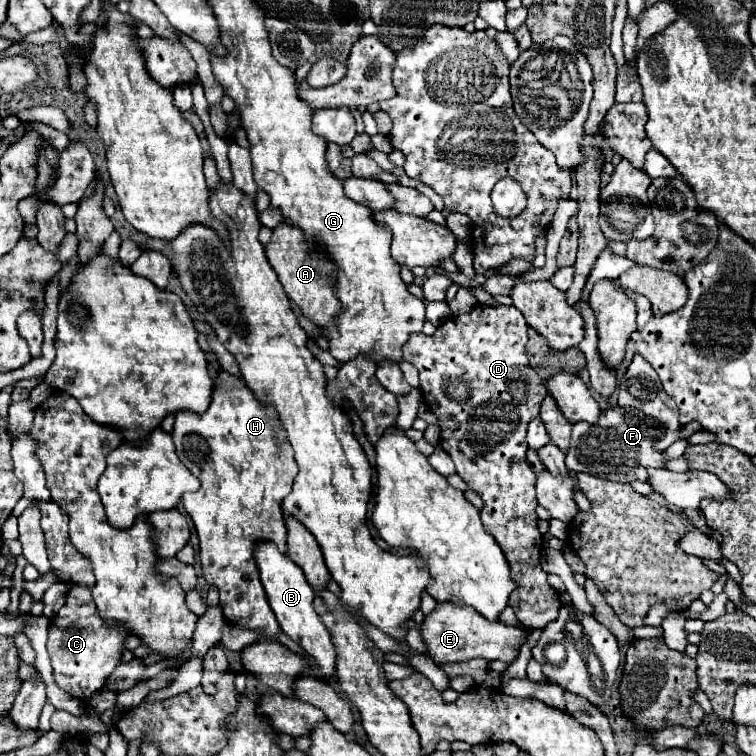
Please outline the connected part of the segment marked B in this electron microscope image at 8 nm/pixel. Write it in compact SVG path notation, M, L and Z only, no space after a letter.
M262 540L254 546L254 560L258 564L260 570L260 580L262 586L268 594L268 602L272 612L276 614L276 620L282 628L282 632L286 636L290 636L294 642L298 642L318 664L320 672L316 672L316 676L320 678L332 678L334 676L334 656L336 656L336 648L332 644L330 632L324 626L324 622L320 620L320 616L314 610L314 590L308 584L308 580L304 578L302 568L290 560L288 554L280 552L278 546L270 540Z

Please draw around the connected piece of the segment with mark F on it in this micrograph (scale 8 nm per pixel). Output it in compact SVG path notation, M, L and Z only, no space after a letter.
M618 404L602 410L600 418L596 424L588 424L588 422L576 422L572 426L572 446L566 454L566 466L570 472L588 472L594 474L598 478L606 478L606 480L614 480L614 482L622 482L622 484L632 484L634 480L646 482L648 480L648 468L664 468L668 458L664 456L664 452L656 450L656 440L664 436L664 426L652 418L640 416L640 414L632 414L632 410L628 408L620 408Z

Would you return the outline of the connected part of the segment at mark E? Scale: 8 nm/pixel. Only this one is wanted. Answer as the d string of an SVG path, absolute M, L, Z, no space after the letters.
M440 602L436 608L424 616L424 620L418 626L420 636L428 648L428 656L436 664L448 664L448 662L466 662L474 658L484 660L502 660L502 662L514 662L518 658L520 648L530 638L532 628L528 626L510 626L500 620L488 620L482 614L478 614L470 606L454 606L452 602Z

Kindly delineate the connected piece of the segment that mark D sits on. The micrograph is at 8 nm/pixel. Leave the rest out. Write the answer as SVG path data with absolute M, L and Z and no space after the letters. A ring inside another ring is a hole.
M477 304L474 310L468 313L460 314L460 316L450 316L444 324L440 324L440 326L436 328L436 332L434 332L432 336L426 336L426 334L422 334L422 332L420 332L420 334L412 334L410 340L406 342L406 346L402 348L402 352L404 352L404 360L412 362L412 364L418 368L418 372L420 372L420 390L422 390L424 402L426 402L426 406L430 408L430 412L436 416L438 426L440 426L440 430L442 430L442 434L440 434L440 438L442 438L442 442L440 442L442 450L446 450L446 452L450 454L450 458L454 460L454 464L456 464L456 474L468 484L470 490L478 492L478 494L482 496L482 500L484 500L484 508L480 510L480 512L482 512L480 518L482 518L482 522L484 522L484 526L486 526L486 532L492 534L492 536L496 538L498 546L502 548L502 552L504 552L504 556L506 556L506 560L508 560L508 564L510 564L512 580L516 582L516 590L510 594L510 606L512 606L516 618L518 618L520 622L526 622L528 626L542 628L542 626L546 626L546 622L552 622L552 618L558 616L558 608L560 608L560 606L558 606L558 596L556 596L558 592L548 584L546 572L544 572L542 566L540 566L540 554L542 554L542 550L544 550L544 536L542 536L540 530L538 530L538 514L536 514L538 502L536 502L536 494L534 494L536 474L530 470L530 466L528 466L528 462L526 462L526 450L528 450L528 446L526 446L526 426L528 426L528 422L530 422L532 418L538 416L538 412L540 412L540 402L542 402L542 398L546 396L546 386L544 386L542 378L536 374L536 370L534 370L534 368L530 366L530 362L528 362L526 342L528 342L528 324L526 324L526 320L522 318L522 312L520 312L518 308L514 308L514 306L498 306L498 308L494 308L494 306ZM450 382L462 382L462 384L466 384L466 386L470 388L470 398L466 398L466 400L452 400L452 398L446 394L446 388L448 388Z

